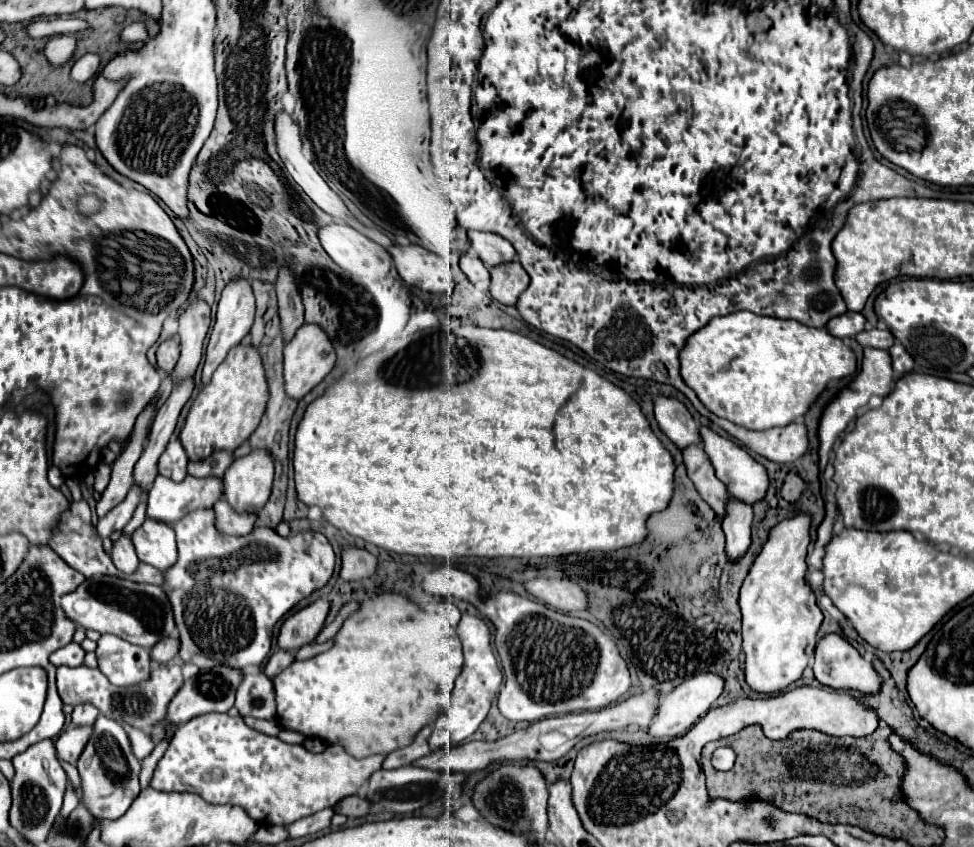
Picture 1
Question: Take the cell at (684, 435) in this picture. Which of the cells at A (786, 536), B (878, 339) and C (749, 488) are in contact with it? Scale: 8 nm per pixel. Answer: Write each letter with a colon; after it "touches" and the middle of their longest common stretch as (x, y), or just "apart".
A: apart
B: apart
C: touches (699, 434)

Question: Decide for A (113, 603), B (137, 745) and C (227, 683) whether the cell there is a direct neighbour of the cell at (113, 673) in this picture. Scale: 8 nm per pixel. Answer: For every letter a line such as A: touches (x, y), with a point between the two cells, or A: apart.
A: touches (125, 640)
B: apart
C: apart

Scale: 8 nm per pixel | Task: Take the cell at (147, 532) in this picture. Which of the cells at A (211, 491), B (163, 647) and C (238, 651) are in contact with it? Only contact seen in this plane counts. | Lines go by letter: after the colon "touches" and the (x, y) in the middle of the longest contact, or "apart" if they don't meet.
A: touches (160, 520)
B: apart
C: touches (176, 546)

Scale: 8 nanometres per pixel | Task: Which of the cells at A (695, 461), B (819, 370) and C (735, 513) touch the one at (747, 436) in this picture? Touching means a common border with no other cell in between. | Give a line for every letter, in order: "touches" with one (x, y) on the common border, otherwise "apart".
A: apart
B: touches (743, 426)
C: apart

